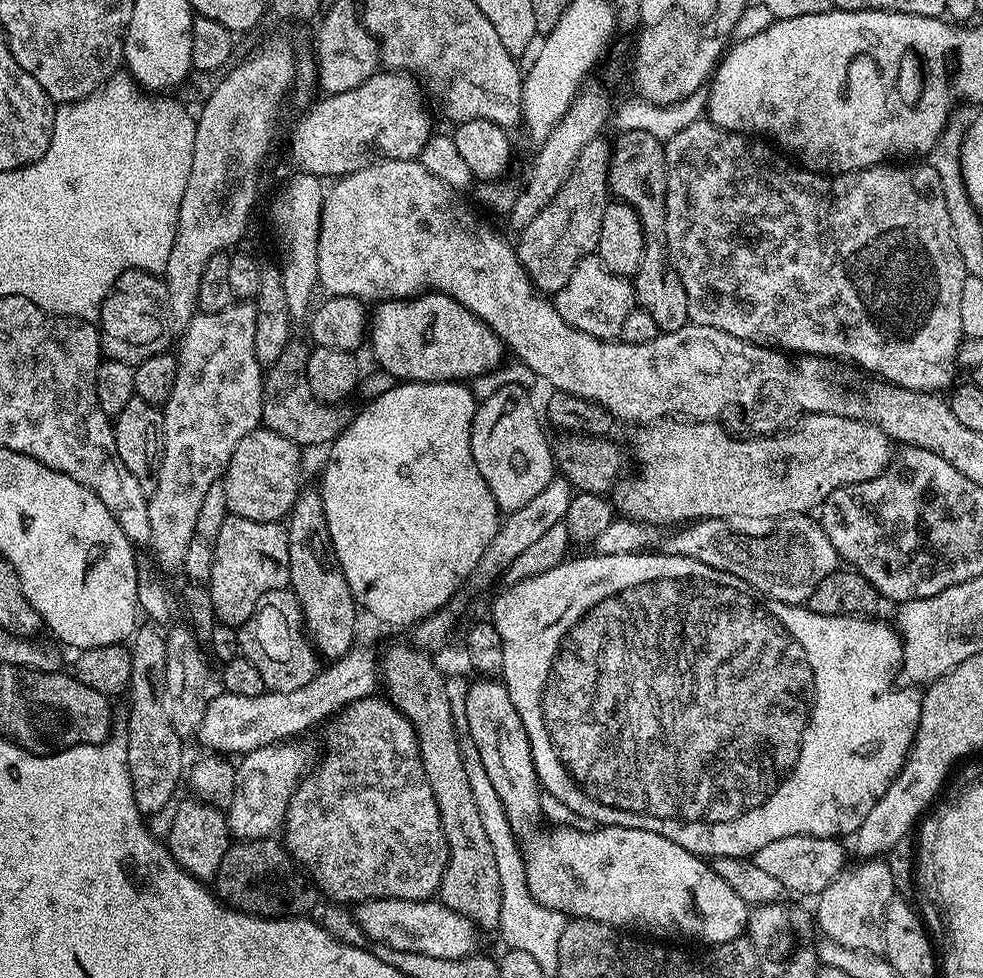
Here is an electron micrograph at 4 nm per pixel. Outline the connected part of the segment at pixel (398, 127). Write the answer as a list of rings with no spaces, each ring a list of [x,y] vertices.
[[[377,70],[362,86],[342,94],[325,95],[296,124],[292,132],[292,160],[296,168],[319,178],[339,178],[362,170],[377,160],[415,160],[422,146],[434,135],[432,120],[424,113],[421,85],[411,75],[391,70]]]

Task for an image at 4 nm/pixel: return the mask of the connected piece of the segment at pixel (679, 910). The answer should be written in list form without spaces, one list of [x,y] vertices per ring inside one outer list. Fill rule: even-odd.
[[[596,826],[591,829],[593,832],[579,832],[576,828],[552,828],[548,833],[544,832],[536,832],[532,837],[529,838],[528,844],[523,845],[522,851],[524,853],[524,869],[527,872],[527,883],[528,889],[530,890],[532,897],[539,902],[542,906],[546,906],[550,910],[558,910],[559,912],[564,913],[565,917],[568,918],[579,918],[581,920],[597,920],[598,922],[602,922],[603,924],[610,924],[613,928],[619,928],[621,930],[639,930],[644,934],[652,934],[648,932],[657,932],[657,937],[660,938],[668,938],[664,936],[685,936],[688,940],[697,940],[697,945],[700,946],[711,946],[714,944],[725,944],[726,942],[730,942],[734,938],[738,938],[739,936],[745,935],[746,929],[748,927],[748,918],[750,915],[749,905],[746,905],[742,902],[742,898],[738,898],[738,894],[734,894],[734,890],[730,890],[730,886],[726,886],[726,882],[722,882],[722,878],[718,878],[718,874],[712,868],[711,863],[707,859],[701,858],[699,856],[695,856],[690,850],[686,850],[682,846],[678,846],[674,842],[670,842],[670,838],[662,838],[662,834],[654,834],[650,830],[638,830],[637,828],[623,828],[622,826]]]

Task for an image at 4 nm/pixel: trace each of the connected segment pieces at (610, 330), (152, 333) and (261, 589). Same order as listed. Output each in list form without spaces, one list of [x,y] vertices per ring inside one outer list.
[[[595,254],[578,262],[564,288],[555,292],[554,303],[558,314],[562,314],[562,318],[571,328],[582,330],[599,340],[616,340],[622,330],[622,322],[626,322],[626,314],[630,314],[632,309],[637,307],[633,281],[623,276],[615,276]]]
[[[126,270],[102,302],[98,321],[100,347],[107,359],[135,366],[169,347],[168,343],[172,340],[171,327],[168,287],[163,279],[155,272]]]
[[[231,514],[222,522],[218,546],[214,546],[214,570],[206,582],[219,623],[239,629],[260,607],[262,597],[289,587],[289,578],[290,542],[283,523],[254,522]]]

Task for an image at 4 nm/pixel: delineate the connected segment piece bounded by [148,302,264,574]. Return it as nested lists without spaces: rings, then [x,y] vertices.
[[[234,302],[226,310],[221,312],[200,312],[188,321],[183,329],[184,337],[180,340],[180,352],[175,353],[178,362],[178,378],[174,378],[174,390],[170,398],[162,405],[164,413],[164,452],[160,456],[160,469],[158,470],[158,486],[148,496],[148,509],[150,510],[150,549],[156,554],[155,563],[159,571],[179,573],[186,562],[186,553],[190,547],[190,538],[194,534],[194,525],[198,523],[198,509],[202,507],[202,501],[206,499],[206,494],[210,486],[221,483],[224,471],[228,469],[230,458],[234,454],[234,446],[246,438],[255,428],[261,427],[264,418],[264,376],[262,366],[254,354],[254,326],[256,325],[256,306],[252,302]]]

